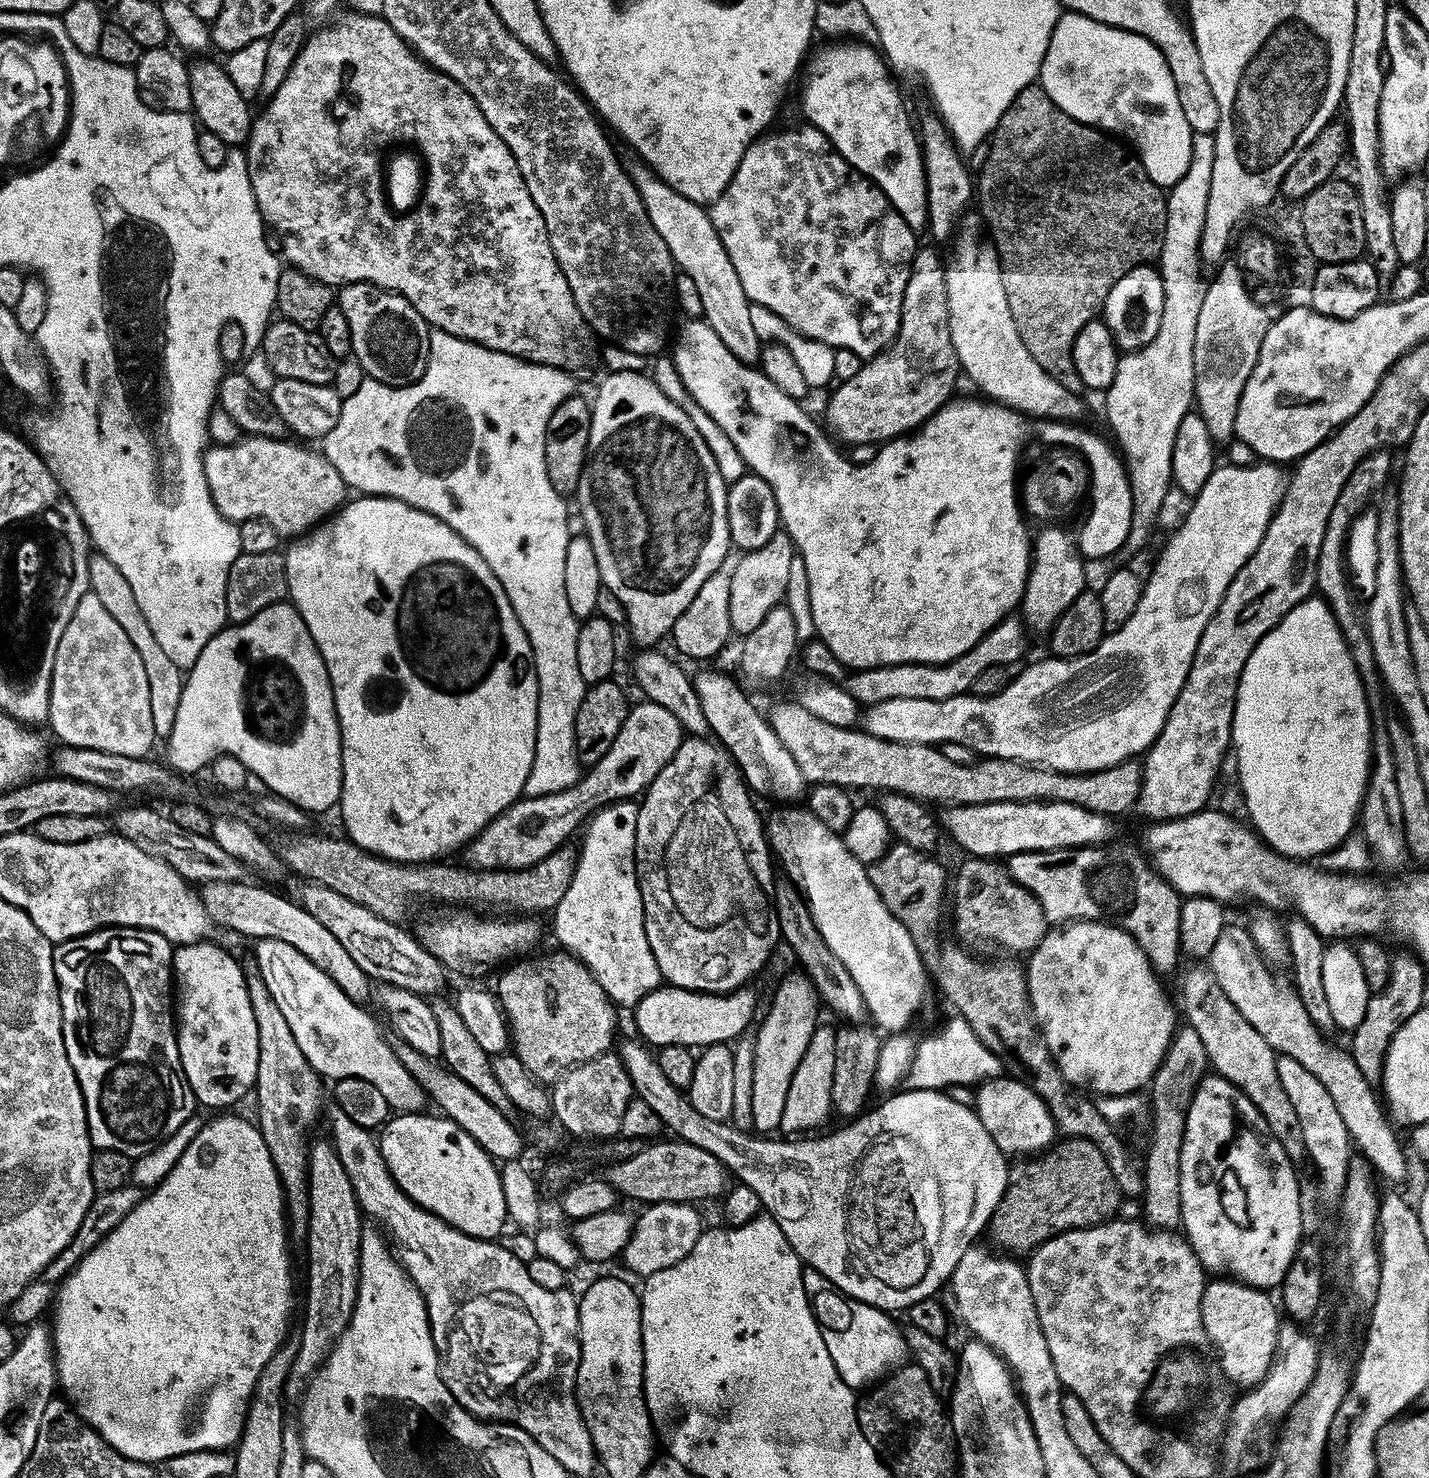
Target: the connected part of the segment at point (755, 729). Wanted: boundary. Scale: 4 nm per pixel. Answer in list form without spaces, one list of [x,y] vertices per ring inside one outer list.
[[[714,670],[700,671],[693,675],[692,681],[710,732],[716,734],[715,739],[735,761],[749,789],[755,795],[778,800],[776,802],[780,804],[799,801],[796,799],[807,793],[807,781],[802,778],[797,762],[779,741],[767,717],[758,712],[737,682]]]

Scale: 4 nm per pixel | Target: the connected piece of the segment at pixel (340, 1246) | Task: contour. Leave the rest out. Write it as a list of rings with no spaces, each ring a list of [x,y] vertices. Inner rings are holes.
[[[320,1140],[308,1148],[308,1192],[309,1192],[309,1230],[306,1237],[308,1244],[308,1293],[303,1293],[304,1325],[298,1329],[300,1345],[298,1354],[292,1363],[288,1381],[284,1387],[285,1401],[292,1402],[307,1393],[317,1372],[323,1366],[336,1345],[336,1339],[346,1330],[356,1305],[356,1286],[360,1281],[360,1235],[364,1223],[356,1195],[350,1185],[349,1175],[329,1141]]]

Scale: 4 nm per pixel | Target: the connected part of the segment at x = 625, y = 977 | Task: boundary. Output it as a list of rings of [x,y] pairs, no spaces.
[[[622,800],[611,805],[612,837],[608,844],[584,844],[580,848],[580,856],[575,857],[572,869],[572,881],[562,894],[562,898],[551,917],[552,928],[556,931],[556,940],[561,949],[567,950],[581,960],[592,971],[592,976],[602,986],[609,1000],[617,1006],[635,1006],[647,992],[661,987],[662,977],[658,970],[658,962],[654,962],[654,954],[650,950],[650,942],[646,938],[644,911],[642,910],[643,894],[636,879],[636,823],[638,807],[632,800]]]

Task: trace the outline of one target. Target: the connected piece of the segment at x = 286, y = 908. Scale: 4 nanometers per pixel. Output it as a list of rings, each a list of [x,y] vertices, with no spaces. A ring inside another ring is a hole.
[[[235,880],[203,885],[202,899],[213,921],[240,936],[252,936],[253,941],[281,940],[294,946],[299,952],[306,954],[306,958],[310,958],[310,962],[314,962],[318,970],[326,973],[350,999],[364,1002],[368,996],[370,978],[361,970],[358,962],[354,962],[354,958],[346,954],[346,946],[342,946],[342,942],[338,942],[338,938],[334,938],[334,934],[330,934],[330,930],[326,930],[326,926],[322,926],[318,918],[300,907],[295,899],[287,900],[268,888],[248,883]]]

